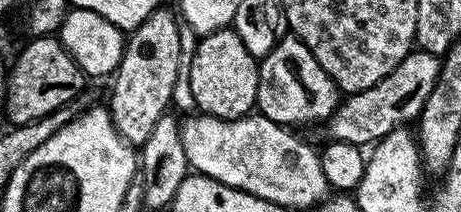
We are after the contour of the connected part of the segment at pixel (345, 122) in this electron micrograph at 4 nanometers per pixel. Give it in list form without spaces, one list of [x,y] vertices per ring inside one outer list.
[[[412,50],[377,86],[344,95],[334,114],[325,121],[328,137],[337,142],[374,146],[396,128],[410,125],[410,120],[411,123],[418,121],[425,98],[429,98],[433,82],[437,82],[440,61],[440,57],[432,53]]]

